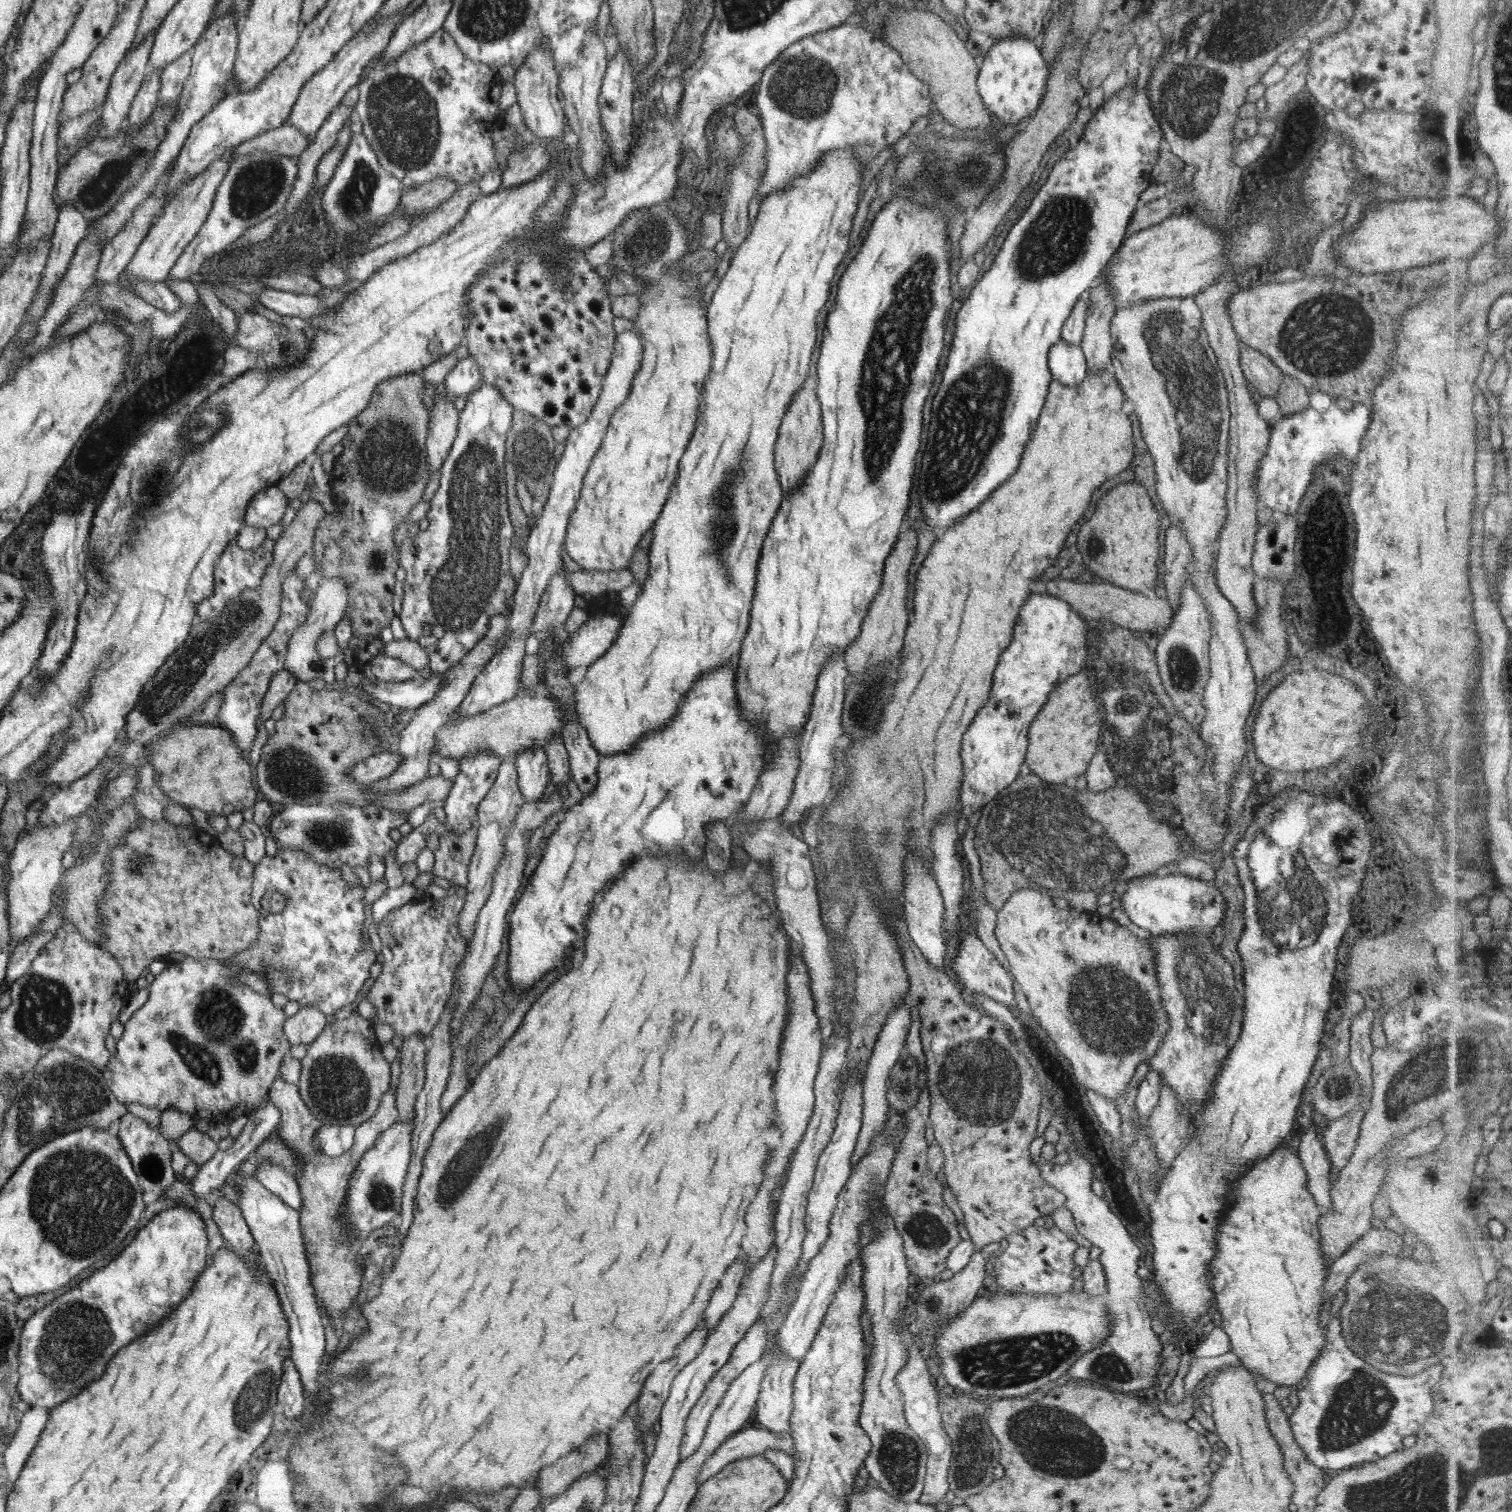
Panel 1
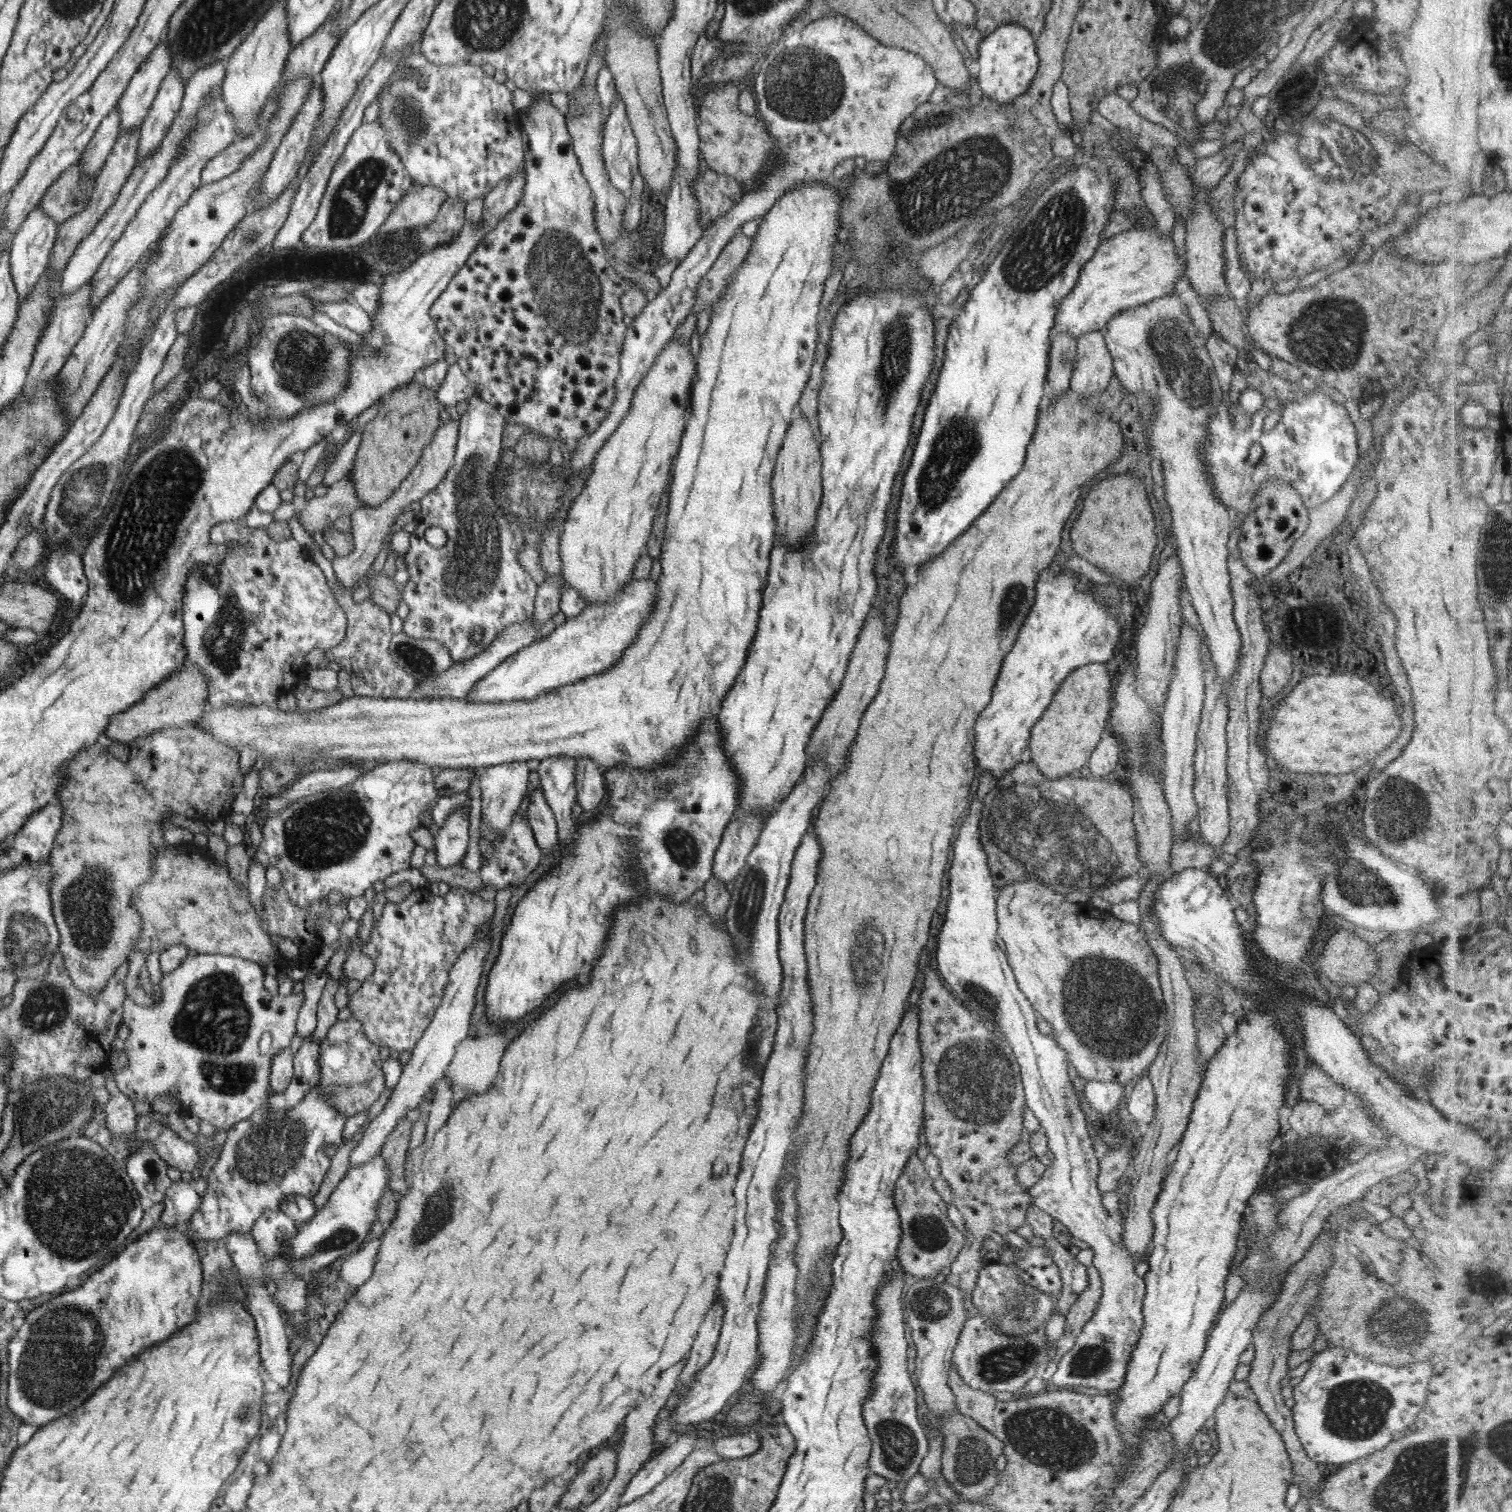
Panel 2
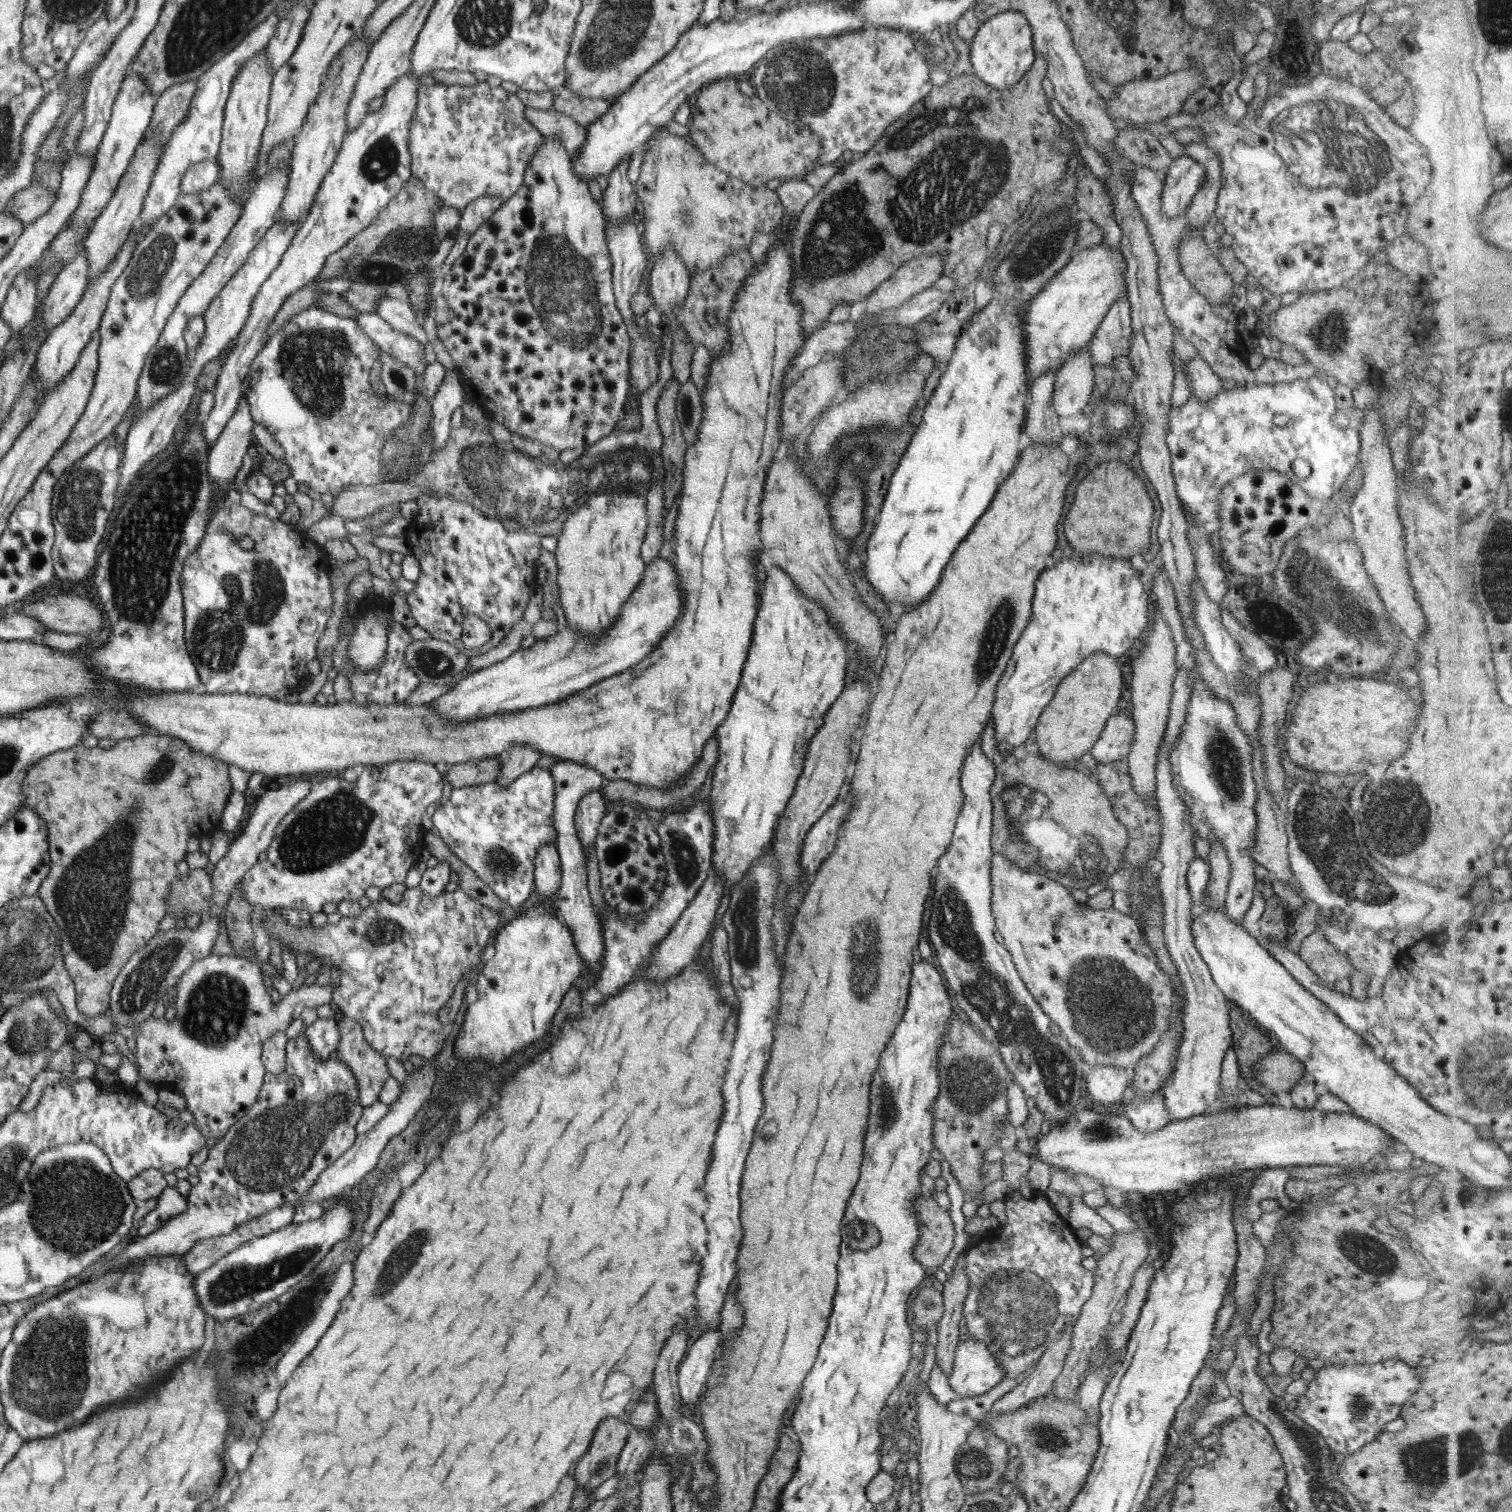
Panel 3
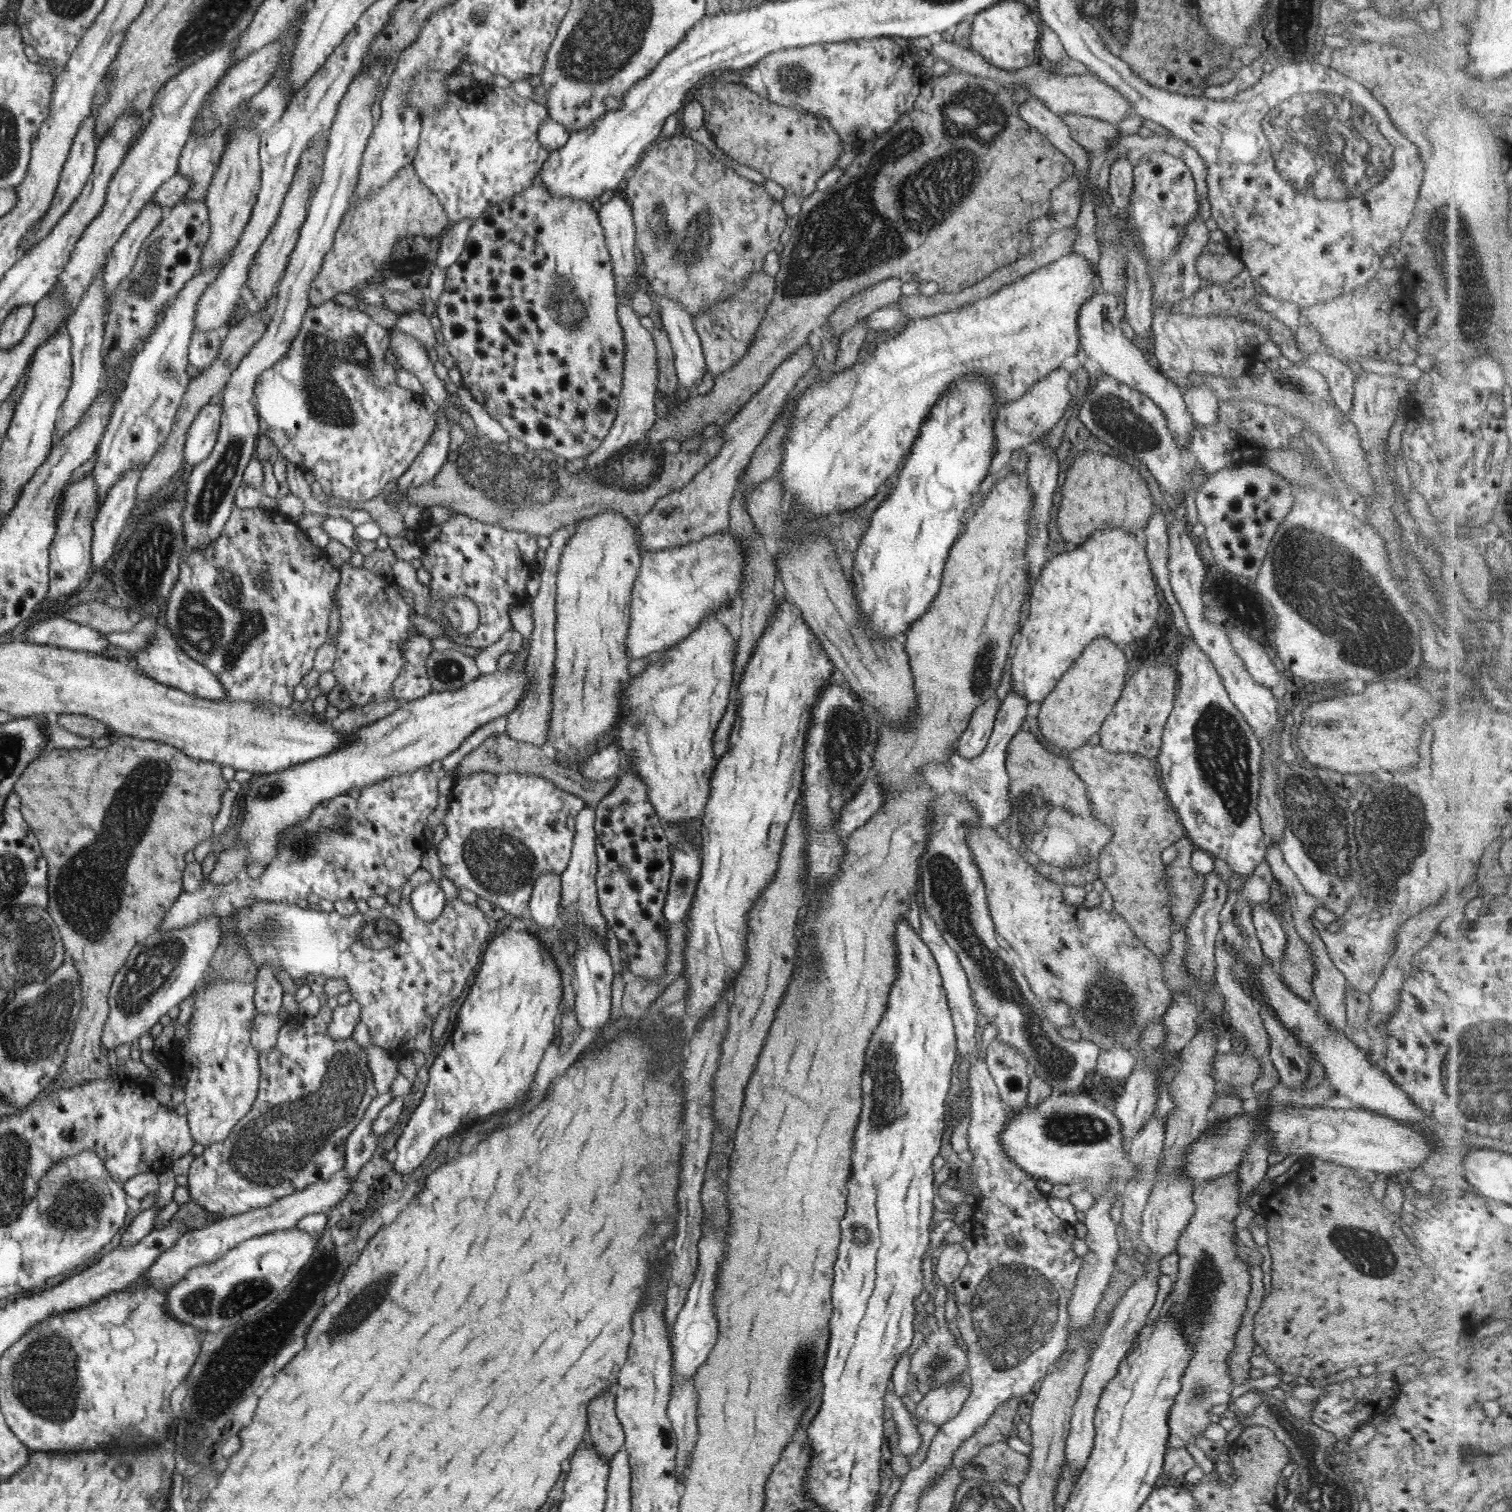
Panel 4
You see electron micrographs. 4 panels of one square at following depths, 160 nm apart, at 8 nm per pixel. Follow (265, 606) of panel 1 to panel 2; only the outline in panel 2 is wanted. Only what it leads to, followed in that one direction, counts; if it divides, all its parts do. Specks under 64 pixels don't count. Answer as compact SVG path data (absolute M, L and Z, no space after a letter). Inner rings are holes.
M348 472L327 487L323 496L307 499L303 508L297 510L301 530L309 533L309 536L323 532L339 516L350 515L356 508L364 506L364 502L356 495L351 473ZM186 658L183 667L169 675L161 685L150 688L139 703L111 716L103 733L112 740L126 744L130 740L149 735L153 731L161 731L171 727L181 728L187 725L194 726L205 710L208 686L209 678L201 673L201 668L196 668L196 665L190 664Z

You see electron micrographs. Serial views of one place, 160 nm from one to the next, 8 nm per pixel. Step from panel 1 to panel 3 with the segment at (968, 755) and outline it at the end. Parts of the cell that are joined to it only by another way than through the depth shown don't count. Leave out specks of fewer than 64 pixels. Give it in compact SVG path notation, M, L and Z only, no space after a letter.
M1093 552L1091 556L1053 558L1034 582L1034 594L1030 606L1030 615L1025 628L1021 631L1012 648L1005 671L994 690L994 701L990 717L994 724L995 749L1001 760L1025 738L1038 719L1043 707L1051 700L1060 680L1081 664L1092 652L1101 651L1116 660L1122 660L1123 654L1130 650L1139 634L1148 629L1149 600L1143 590L1140 572L1135 570L1128 560L1105 558Z

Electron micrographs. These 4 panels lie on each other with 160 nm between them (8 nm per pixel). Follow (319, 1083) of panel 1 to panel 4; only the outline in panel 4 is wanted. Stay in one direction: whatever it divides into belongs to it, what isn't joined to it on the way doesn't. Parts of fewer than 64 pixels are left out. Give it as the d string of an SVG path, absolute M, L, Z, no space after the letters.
M369 1045L361 1047L368 1057L369 1073L372 1074L373 1085L378 1094L393 1088L393 1080L397 1080L399 1067L398 1056L391 1054L388 1049Z

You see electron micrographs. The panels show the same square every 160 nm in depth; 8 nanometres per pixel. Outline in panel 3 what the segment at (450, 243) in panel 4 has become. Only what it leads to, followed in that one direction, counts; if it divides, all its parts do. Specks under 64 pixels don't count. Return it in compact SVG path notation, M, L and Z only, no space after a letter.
M481 197L474 199L467 207L463 207L460 213L460 219L457 223L454 236L451 236L450 242L460 234L470 234L475 232L481 223L501 204L501 199L494 197Z

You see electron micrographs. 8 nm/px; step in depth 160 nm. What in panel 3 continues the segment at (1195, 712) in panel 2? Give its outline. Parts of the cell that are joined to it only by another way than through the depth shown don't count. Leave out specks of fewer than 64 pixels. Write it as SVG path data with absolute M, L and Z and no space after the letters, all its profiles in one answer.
M1177 670L1172 682L1172 691L1168 704L1168 719L1162 736L1163 745L1158 751L1156 762L1155 798L1160 812L1162 829L1157 856L1161 861L1158 875L1158 890L1162 900L1162 933L1164 945L1170 959L1176 967L1178 979L1183 986L1184 1012L1183 1040L1178 1048L1175 1072L1171 1082L1161 1089L1165 1110L1170 1121L1187 1119L1203 1114L1207 1106L1217 1097L1220 1087L1220 1065L1223 1056L1227 1056L1232 1042L1232 1032L1229 1027L1228 999L1221 994L1211 980L1208 968L1198 955L1192 943L1190 931L1190 909L1192 900L1186 883L1188 864L1197 856L1193 849L1194 831L1189 824L1189 813L1183 800L1171 784L1169 763L1167 760L1170 746L1175 742L1184 721L1187 701L1191 694L1191 679L1187 671Z

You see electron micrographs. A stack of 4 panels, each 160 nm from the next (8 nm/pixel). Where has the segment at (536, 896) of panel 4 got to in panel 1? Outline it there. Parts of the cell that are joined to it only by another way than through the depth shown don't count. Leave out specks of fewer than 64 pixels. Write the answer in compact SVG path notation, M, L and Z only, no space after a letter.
M530 746L512 759L517 771L517 784L524 802L538 802L549 787L546 754L541 746Z

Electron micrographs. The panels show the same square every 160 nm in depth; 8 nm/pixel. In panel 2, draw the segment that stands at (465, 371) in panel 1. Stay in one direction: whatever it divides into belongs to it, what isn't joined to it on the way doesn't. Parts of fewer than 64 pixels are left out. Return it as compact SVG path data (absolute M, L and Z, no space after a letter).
M456 362L447 367L445 378L435 390L437 391L437 400L440 400L444 409L450 411L457 402L467 401L475 395L473 387L469 386Z

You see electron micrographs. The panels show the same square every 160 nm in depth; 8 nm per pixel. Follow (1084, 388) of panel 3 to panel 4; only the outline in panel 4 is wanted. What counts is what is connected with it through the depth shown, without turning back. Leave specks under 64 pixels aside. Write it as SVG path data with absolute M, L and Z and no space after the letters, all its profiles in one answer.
M1062 367L1053 369L1048 375L1036 380L1017 400L998 405L992 422L993 436L995 436L995 450L1015 450L1037 444L1043 434L1047 432L1059 418L1074 390L1074 380L1069 372Z

